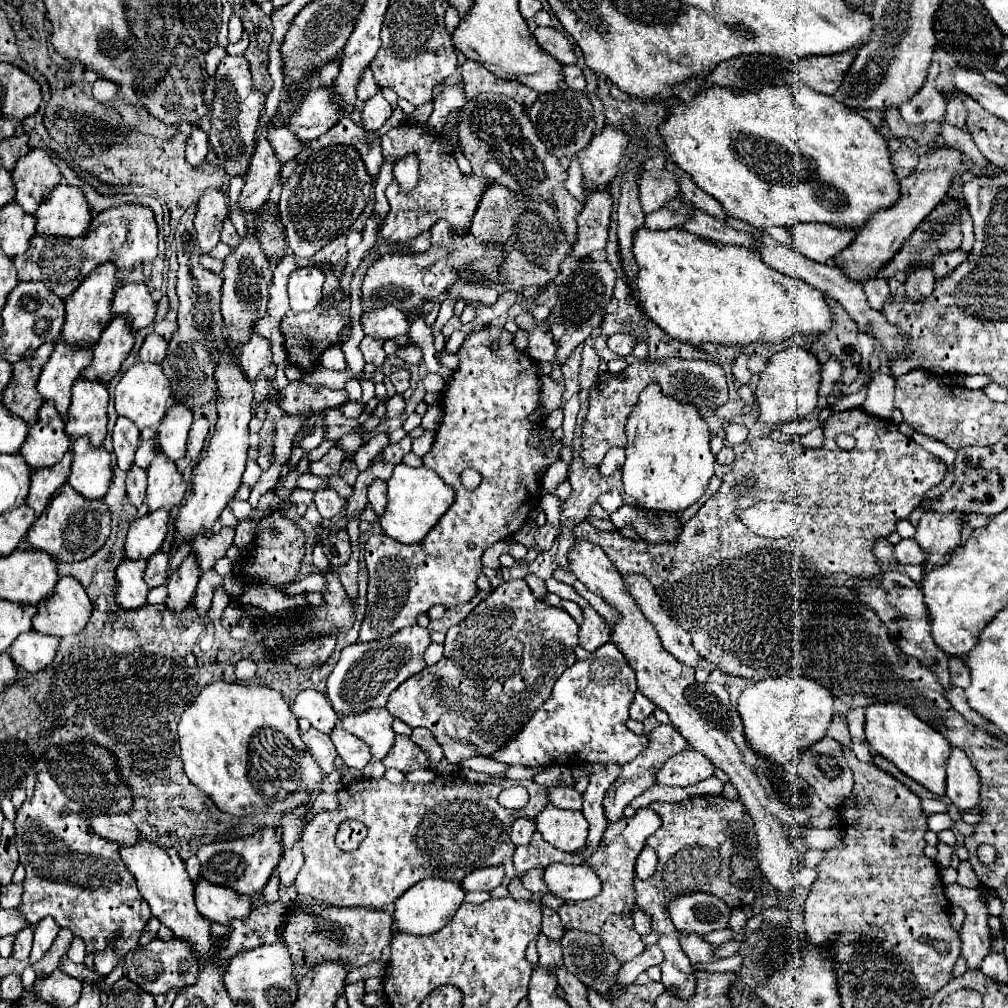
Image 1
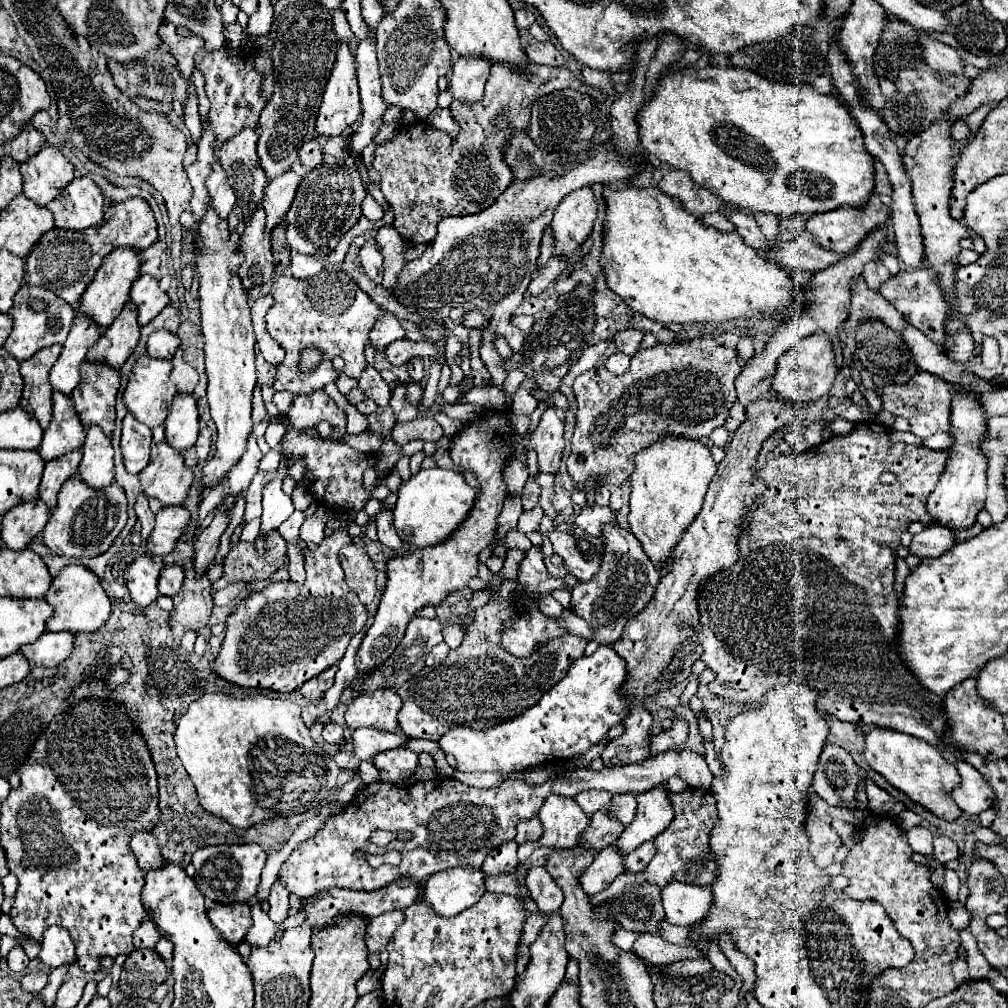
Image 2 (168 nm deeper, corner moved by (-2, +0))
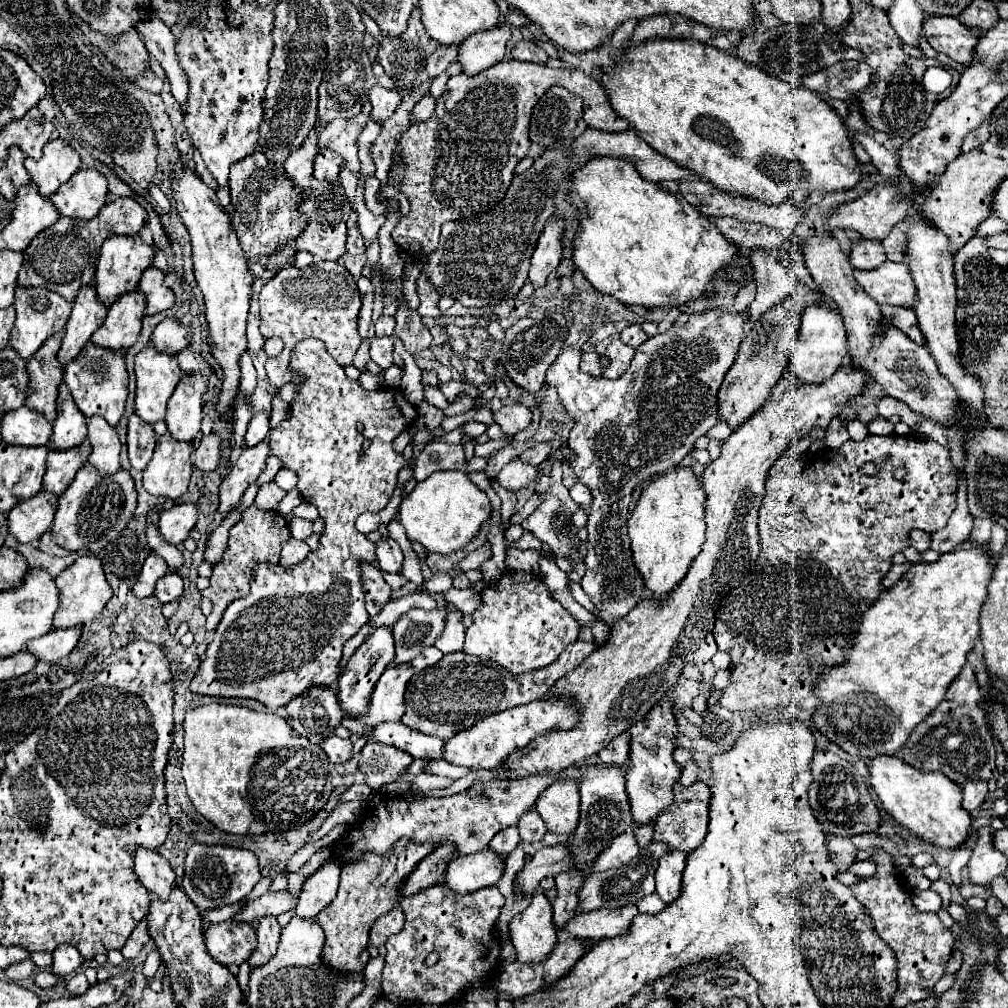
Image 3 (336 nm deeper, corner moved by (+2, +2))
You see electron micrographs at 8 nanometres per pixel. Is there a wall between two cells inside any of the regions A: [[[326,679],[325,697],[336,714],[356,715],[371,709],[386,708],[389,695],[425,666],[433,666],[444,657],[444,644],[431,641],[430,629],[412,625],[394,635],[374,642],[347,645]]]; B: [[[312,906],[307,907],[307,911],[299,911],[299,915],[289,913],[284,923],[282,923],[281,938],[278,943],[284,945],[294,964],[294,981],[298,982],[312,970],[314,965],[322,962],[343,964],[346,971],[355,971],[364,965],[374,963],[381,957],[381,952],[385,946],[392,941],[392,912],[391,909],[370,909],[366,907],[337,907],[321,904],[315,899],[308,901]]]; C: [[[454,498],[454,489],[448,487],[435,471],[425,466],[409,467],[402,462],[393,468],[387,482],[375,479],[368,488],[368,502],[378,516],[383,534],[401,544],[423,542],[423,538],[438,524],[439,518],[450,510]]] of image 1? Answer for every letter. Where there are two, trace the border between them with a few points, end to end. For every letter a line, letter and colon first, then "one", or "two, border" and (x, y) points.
A: two, border (432, 642), (423, 653), (423, 660), (426, 665)
B: one
C: two, border (386, 482), (385, 508), (380, 516)

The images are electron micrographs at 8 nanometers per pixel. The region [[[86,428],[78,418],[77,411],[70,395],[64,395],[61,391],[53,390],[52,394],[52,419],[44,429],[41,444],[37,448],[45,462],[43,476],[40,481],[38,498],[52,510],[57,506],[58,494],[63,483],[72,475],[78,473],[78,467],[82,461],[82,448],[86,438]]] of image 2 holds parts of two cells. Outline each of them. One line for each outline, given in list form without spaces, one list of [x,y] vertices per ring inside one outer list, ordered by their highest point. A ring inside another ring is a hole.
[[[53,390],[52,419],[44,429],[41,444],[37,448],[43,461],[58,459],[69,452],[82,450],[86,428],[78,418],[70,395]]]
[[[76,450],[45,462],[43,476],[40,481],[38,498],[52,510],[57,506],[58,494],[63,483],[78,473],[82,461],[82,450]]]

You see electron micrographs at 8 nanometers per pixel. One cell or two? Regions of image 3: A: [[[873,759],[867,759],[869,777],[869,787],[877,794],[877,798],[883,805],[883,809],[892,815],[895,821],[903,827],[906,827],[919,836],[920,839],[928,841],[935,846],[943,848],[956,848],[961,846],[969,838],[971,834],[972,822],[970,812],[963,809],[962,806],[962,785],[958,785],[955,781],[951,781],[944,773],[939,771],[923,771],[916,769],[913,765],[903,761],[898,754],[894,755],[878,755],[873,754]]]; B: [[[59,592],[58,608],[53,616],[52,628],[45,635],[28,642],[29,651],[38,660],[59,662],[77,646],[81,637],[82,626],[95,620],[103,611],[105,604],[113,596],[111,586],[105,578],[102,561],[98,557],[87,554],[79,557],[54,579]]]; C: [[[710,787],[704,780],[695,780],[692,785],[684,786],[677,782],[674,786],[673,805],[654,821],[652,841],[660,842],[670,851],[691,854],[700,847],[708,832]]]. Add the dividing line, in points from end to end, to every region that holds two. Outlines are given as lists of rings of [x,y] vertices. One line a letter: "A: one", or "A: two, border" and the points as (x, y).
A: one
B: two, border (81, 626), (66, 627), (51, 628)
C: one

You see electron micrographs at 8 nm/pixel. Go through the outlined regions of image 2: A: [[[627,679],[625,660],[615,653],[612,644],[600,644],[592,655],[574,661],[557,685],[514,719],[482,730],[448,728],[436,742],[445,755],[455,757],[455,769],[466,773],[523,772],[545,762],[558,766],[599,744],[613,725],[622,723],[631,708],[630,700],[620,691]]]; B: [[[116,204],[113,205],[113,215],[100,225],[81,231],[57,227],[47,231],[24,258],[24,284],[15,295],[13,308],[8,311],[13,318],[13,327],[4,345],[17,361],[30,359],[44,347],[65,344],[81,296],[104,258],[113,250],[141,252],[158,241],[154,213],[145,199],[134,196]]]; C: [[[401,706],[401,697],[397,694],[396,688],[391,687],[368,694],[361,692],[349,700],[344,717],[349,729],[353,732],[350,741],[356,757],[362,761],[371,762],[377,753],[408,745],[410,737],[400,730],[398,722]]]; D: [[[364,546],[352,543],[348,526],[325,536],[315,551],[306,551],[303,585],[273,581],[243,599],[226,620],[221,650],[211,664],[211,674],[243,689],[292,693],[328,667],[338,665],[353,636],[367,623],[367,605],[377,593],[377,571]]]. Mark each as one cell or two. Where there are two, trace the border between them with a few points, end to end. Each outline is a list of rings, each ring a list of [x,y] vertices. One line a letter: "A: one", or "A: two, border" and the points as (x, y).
A: one
B: two, border (24, 284), (43, 286), (76, 307)
C: two, border (352, 730), (359, 727), (400, 730)
D: two, border (351, 542), (338, 553), (338, 559), (346, 584), (366, 605)

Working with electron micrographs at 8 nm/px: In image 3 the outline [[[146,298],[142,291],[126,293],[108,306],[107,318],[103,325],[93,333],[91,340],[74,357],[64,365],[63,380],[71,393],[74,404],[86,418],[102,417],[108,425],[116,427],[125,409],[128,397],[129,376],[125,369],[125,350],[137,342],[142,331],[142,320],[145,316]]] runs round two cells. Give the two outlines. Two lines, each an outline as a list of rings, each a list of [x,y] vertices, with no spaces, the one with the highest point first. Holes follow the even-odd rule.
[[[142,291],[126,293],[108,306],[105,322],[93,333],[90,341],[112,351],[128,350],[142,331],[145,308],[146,298]]]
[[[89,340],[73,361],[64,365],[62,382],[66,383],[74,404],[77,404],[84,417],[102,417],[102,420],[114,428],[119,423],[128,397],[129,376],[125,369],[125,354],[124,350],[101,348]]]

